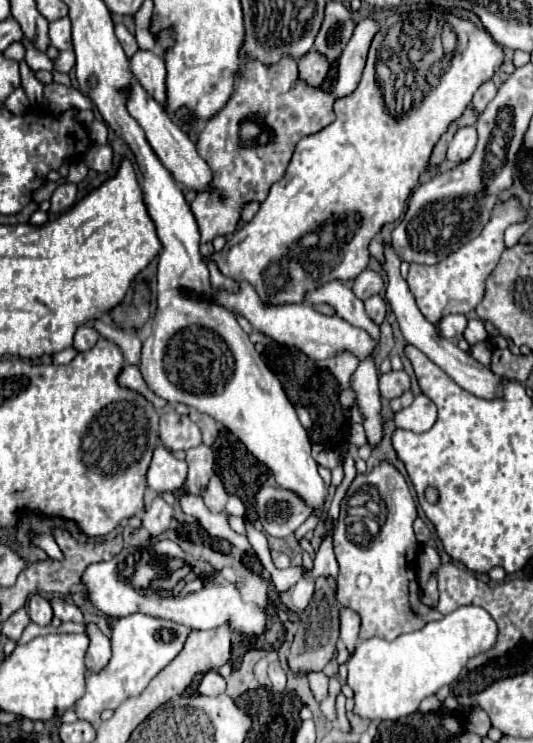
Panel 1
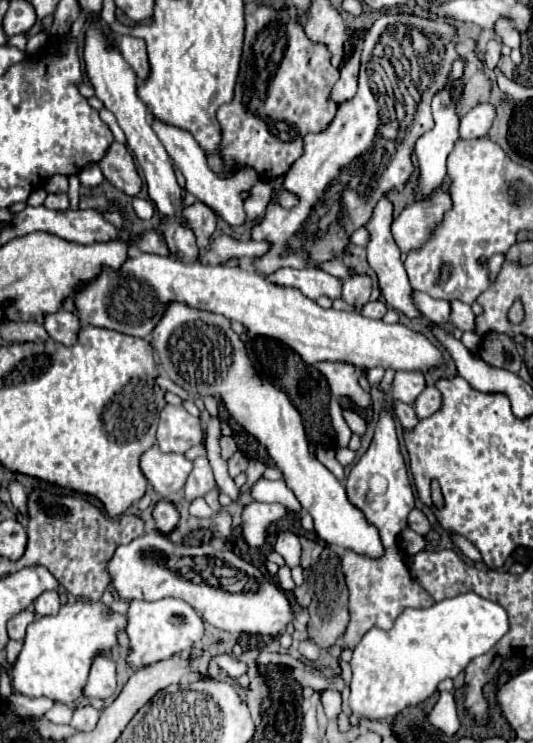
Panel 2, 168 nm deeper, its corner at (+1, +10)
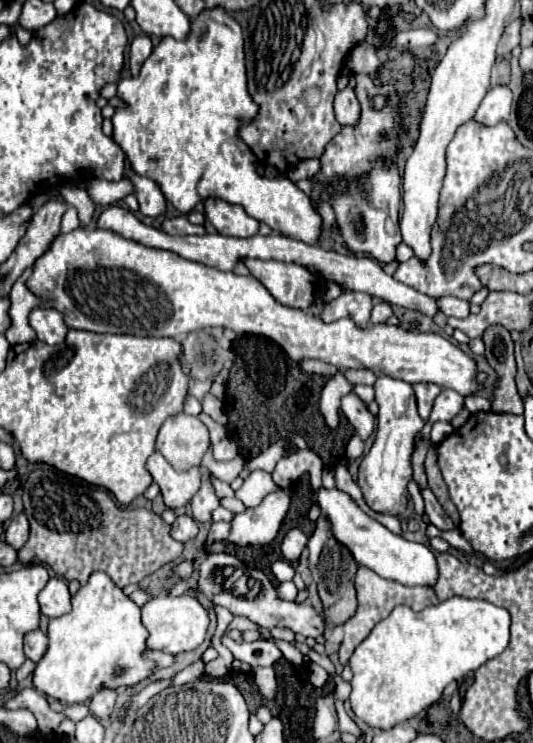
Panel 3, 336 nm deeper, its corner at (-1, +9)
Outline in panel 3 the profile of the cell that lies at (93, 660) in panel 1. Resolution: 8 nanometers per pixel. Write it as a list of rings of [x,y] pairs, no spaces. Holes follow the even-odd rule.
[[[101,689],[89,703],[89,709],[91,713],[97,717],[97,719],[107,719],[113,715],[113,709],[115,709],[115,691],[113,689]]]

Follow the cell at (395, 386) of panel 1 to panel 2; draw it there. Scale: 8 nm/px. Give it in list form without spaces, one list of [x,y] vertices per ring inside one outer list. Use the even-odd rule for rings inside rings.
[[[397,372],[391,384],[391,396],[407,404],[413,404],[415,398],[423,392],[423,388],[425,378],[421,372]]]

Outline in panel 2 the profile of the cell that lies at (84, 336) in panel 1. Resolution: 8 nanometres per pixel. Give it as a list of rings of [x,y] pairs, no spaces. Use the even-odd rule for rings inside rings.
[[[61,310],[45,318],[45,330],[55,342],[61,342],[63,346],[73,346],[77,344],[77,336],[81,330],[81,322],[77,314]]]

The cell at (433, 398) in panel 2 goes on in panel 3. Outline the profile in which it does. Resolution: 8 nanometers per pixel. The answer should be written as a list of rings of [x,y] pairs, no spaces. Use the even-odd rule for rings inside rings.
[[[443,389],[441,395],[435,399],[435,405],[433,405],[433,411],[431,411],[429,421],[431,423],[435,423],[435,421],[447,421],[447,423],[451,423],[453,417],[461,409],[463,409],[463,397],[457,391]]]

